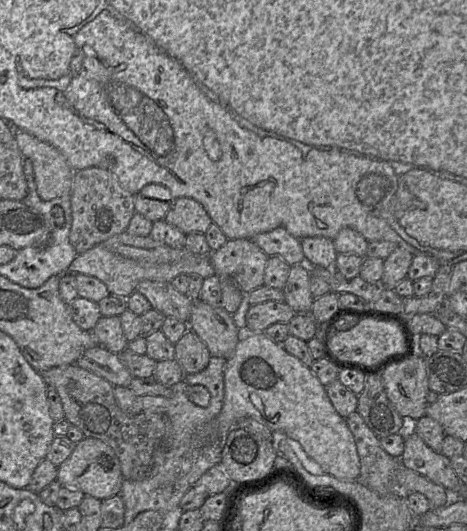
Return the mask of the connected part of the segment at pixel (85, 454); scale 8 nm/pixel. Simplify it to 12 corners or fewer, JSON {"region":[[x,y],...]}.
{"region":[[85,437],[57,468],[61,486],[100,501],[124,480],[114,450]]}

